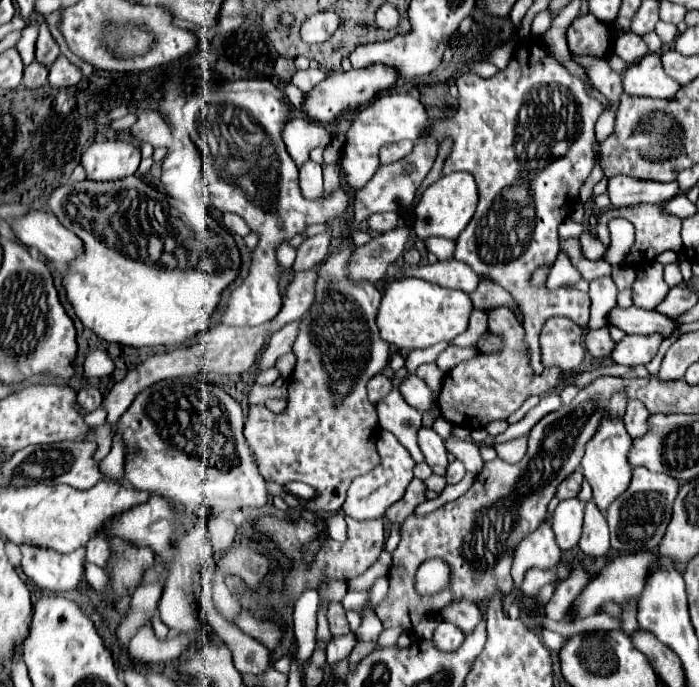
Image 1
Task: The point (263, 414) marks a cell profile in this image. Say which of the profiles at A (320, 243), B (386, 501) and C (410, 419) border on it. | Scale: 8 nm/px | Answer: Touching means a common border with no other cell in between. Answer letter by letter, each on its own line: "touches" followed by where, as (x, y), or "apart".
A: touches (323, 260)
B: touches (367, 472)
C: touches (376, 415)

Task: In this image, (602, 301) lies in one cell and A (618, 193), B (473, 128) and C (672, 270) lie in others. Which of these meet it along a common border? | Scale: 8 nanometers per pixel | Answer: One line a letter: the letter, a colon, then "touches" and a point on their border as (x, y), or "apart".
A: apart
B: touches (589, 310)
C: apart

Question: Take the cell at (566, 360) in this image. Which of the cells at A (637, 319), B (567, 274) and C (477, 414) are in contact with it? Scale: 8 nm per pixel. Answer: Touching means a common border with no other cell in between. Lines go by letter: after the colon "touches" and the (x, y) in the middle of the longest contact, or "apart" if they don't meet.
A: apart
B: apart
C: touches (556, 368)

